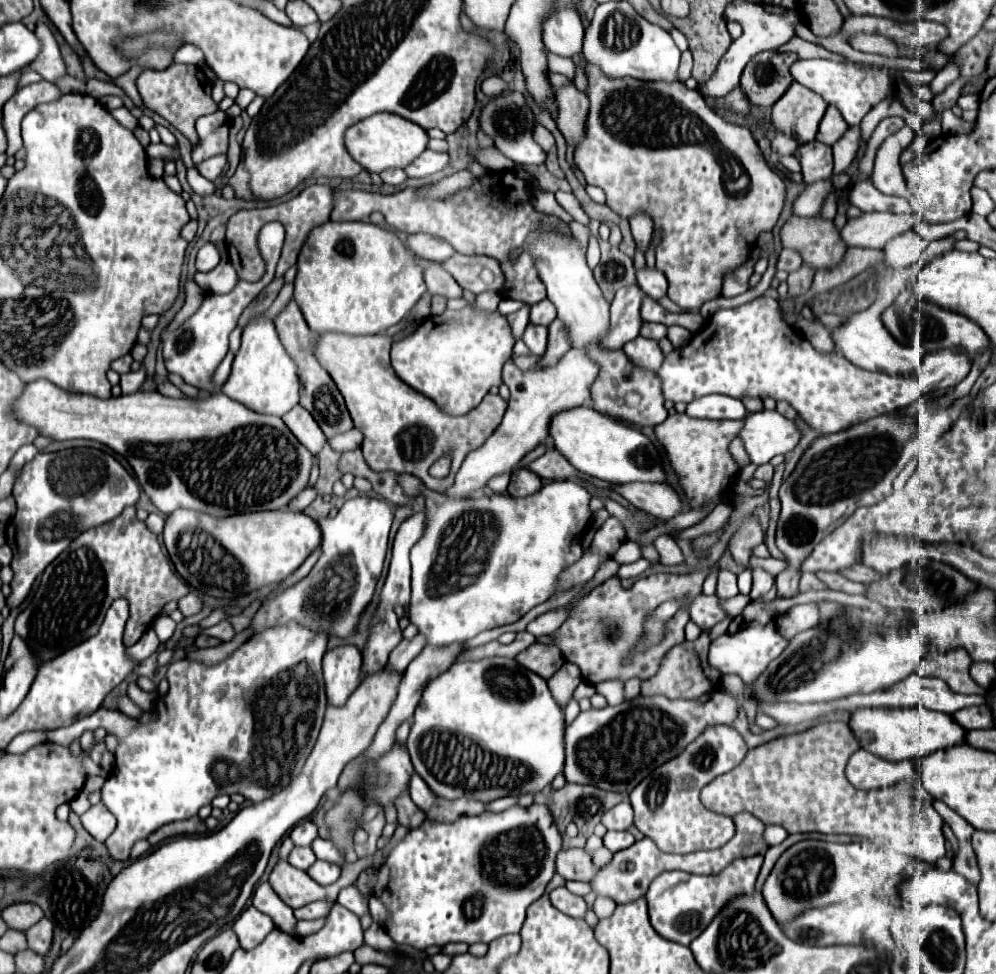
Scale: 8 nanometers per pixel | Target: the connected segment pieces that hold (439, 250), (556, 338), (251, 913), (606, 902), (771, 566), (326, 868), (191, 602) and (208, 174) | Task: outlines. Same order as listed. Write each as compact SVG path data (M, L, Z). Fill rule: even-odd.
M409 234L405 238L405 244L415 256L421 256L433 262L441 262L455 252L447 242L443 242L441 238L429 236L429 234Z
M553 320L553 322L549 324L549 348L545 350L545 356L539 358L539 362L537 362L539 368L555 366L557 360L571 348L571 346L569 346L569 340L565 338L567 332L565 332L565 328L561 328L561 326L563 326L563 324L561 324L559 320Z
M249 906L245 908L239 918L235 920L233 924L233 932L237 934L239 938L239 944L241 948L245 950L251 950L255 948L257 944L261 944L261 940L271 932L275 930L271 918L263 912L259 912L255 906Z
M597 896L595 904L593 904L593 912L597 914L597 918L607 918L609 912L615 910L615 906L617 906L617 904L615 904L613 900L609 900L609 898L605 898L605 896Z
M751 558L749 566L761 566L765 568L767 572L771 572L773 576L777 576L779 572L783 572L787 568L787 562L785 560L777 560L777 558Z
M317 860L317 862L307 870L307 874L309 874L315 882L319 882L321 886L327 886L327 884L333 884L333 882L339 878L341 868L339 868L337 864L331 864L331 862Z
M189 592L187 596L183 596L179 600L179 610L183 616L193 616L193 614L201 612L201 608L203 608L203 602L195 592Z
M213 156L213 158L209 158L209 160L203 160L203 162L197 166L197 170L199 170L201 176L205 176L207 180L215 180L215 178L221 176L221 170L223 170L225 162L227 162L227 156Z

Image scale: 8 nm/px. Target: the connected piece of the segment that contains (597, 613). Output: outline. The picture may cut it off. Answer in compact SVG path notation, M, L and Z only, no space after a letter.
M693 572L687 576L675 574L651 574L649 578L639 578L631 588L623 588L619 578L609 578L589 596L585 596L577 608L569 614L565 624L559 632L553 634L555 644L561 648L565 660L577 664L581 668L581 676L589 684L599 684L605 680L621 680L627 682L629 678L645 680L657 672L665 654L685 640L685 624L689 622L689 612L683 608L679 610L667 624L665 640L643 654L637 654L631 664L623 664L625 654L637 644L643 632L643 620L647 612L655 610L665 600L683 600L683 598L697 598L701 594L701 584L707 578L707 572Z

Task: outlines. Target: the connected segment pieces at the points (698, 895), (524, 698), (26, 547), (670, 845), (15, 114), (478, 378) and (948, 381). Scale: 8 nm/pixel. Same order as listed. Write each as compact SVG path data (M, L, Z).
M751 856L751 858L739 858L731 866L727 866L721 874L715 876L695 876L685 872L663 872L659 874L645 894L647 908L649 908L649 920L655 932L671 942L689 946L721 912L733 896L743 896L747 892L755 892L755 880L761 870L763 856Z
M513 658L461 660L437 676L437 680L431 680L429 686L425 686L421 704L413 714L407 750L415 772L437 796L449 800L457 796L471 796L489 802L499 798L503 792L465 792L461 786L451 784L445 776L445 768L441 768L443 752L453 752L451 748L459 738L473 740L483 748L483 752L489 750L499 758L523 764L529 770L529 792L537 794L563 770L563 734L563 710L553 700L547 682L541 676L529 672Z
M71 448L55 454L39 452L33 462L25 464L13 486L17 511L5 530L7 544L13 550L13 580L7 606L17 608L27 598L33 580L69 546L73 538L87 528L111 522L123 512L123 508L135 506L139 492L139 484L131 474L111 454L97 448Z
M717 724L701 734L703 736L697 736L697 740L693 740L693 744L689 744L689 748L681 752L681 756L667 760L645 780L641 780L629 796L635 810L635 828L643 836L651 838L663 852L689 854L695 850L715 850L727 844L735 834L733 820L729 816L707 810L699 800L699 792L715 776L739 766L749 748L739 732L731 726Z
M37 82L37 84L29 84L23 86L21 90L17 90L17 94L3 106L3 128L7 134L7 156L13 156L21 146L21 120L23 116L33 110L37 104L45 104L45 102L53 102L59 96L63 96L63 92L51 84L51 82Z
M465 306L461 310L445 310L439 316L425 318L413 334L395 342L391 348L391 366L407 386L433 400L441 412L461 416L473 410L473 406L477 406L493 386L501 386L501 370L513 354L513 344L515 340L511 336L509 322L499 314L499 310L485 312L475 306Z
M755 298L749 304L731 310L715 312L705 328L697 332L689 344L683 348L675 348L671 354L665 356L663 366L659 368L659 376L663 380L663 396L673 402L691 402L699 396L707 394L727 394L733 398L747 396L771 396L775 400L787 400L809 426L823 434L833 434L849 428L853 422L863 422L879 414L891 414L913 404L921 394L957 386L971 370L969 356L965 352L949 352L941 350L939 354L927 354L919 372L909 376L889 376L881 372L867 372L853 366L843 356L819 354L799 332L781 320L779 304L773 298Z

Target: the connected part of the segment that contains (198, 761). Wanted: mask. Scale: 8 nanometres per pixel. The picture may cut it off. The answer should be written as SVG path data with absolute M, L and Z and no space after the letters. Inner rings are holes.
M289 622L285 626L275 626L259 632L243 646L239 646L227 660L217 666L205 666L201 662L179 660L167 670L169 692L163 696L165 708L157 708L157 720L147 726L139 726L137 720L121 714L119 710L99 708L93 716L77 720L75 724L51 732L25 732L19 734L7 752L21 754L41 742L57 742L69 746L85 730L105 728L109 734L119 738L119 748L115 752L115 770L103 784L103 804L117 818L115 832L105 840L107 852L113 860L125 862L137 840L147 838L157 828L187 820L197 814L201 806L211 804L219 794L241 794L251 802L261 802L285 788L297 776L311 754L315 740L319 736L323 714L327 706L325 684L321 672L321 658L327 648L327 636L315 634Z

